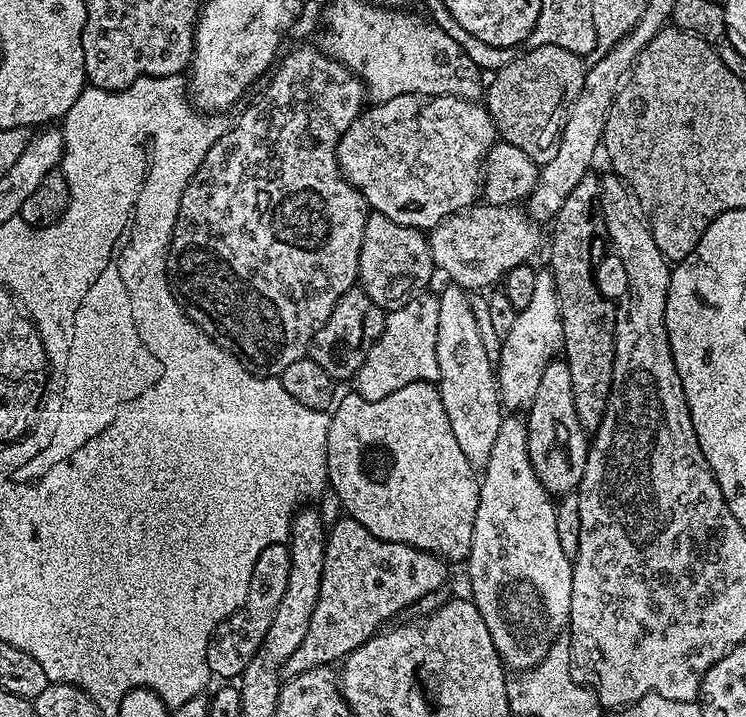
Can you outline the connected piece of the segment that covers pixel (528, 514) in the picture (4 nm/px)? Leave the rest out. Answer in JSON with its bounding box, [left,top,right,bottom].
[466,414,572,674]

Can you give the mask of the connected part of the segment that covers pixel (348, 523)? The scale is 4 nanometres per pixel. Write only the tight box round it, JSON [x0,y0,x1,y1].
[284,518,448,677]

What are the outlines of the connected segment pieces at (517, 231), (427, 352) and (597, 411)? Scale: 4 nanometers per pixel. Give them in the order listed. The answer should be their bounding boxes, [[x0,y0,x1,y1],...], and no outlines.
[[427,203,540,290],[354,294,439,400],[548,174,618,434]]

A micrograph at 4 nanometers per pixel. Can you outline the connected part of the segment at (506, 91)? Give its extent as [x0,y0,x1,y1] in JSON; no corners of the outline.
[486,46,585,164]

